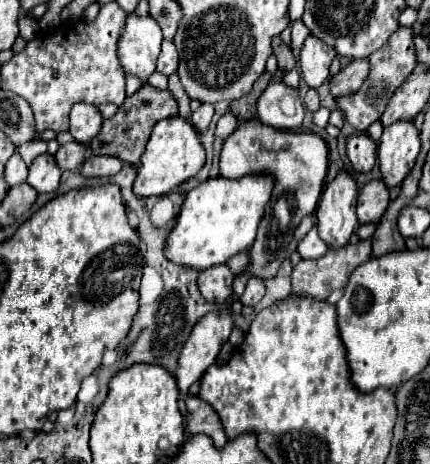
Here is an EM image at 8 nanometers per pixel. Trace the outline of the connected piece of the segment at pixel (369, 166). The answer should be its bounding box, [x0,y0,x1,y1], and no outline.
[348,135,376,175]

